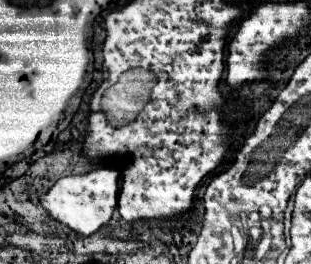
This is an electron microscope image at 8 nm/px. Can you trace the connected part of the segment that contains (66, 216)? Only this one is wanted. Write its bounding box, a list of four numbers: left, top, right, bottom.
[39,168,119,236]

